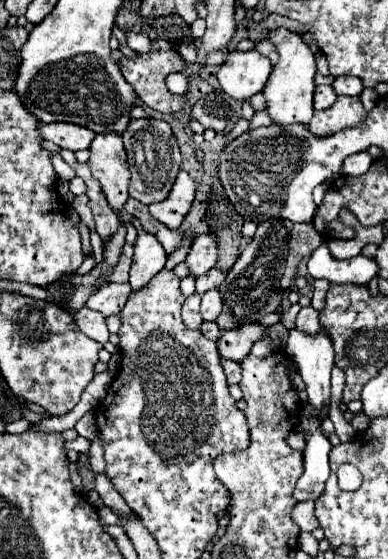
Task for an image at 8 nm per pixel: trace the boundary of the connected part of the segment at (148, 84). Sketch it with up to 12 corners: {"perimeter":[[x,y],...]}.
{"perimeter":[[154,40],[152,54],[122,58],[122,76],[156,112],[184,108],[164,78],[184,60],[172,42]]}

